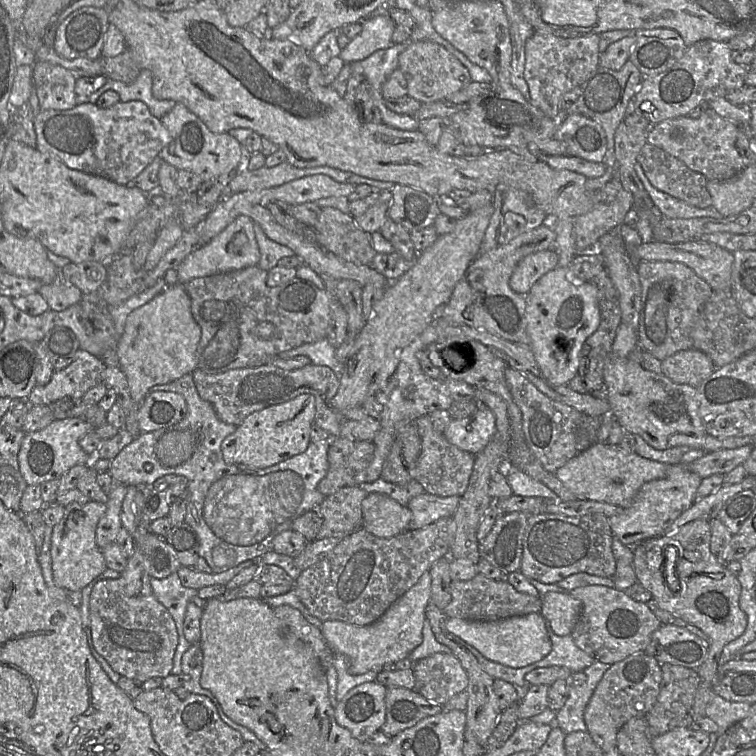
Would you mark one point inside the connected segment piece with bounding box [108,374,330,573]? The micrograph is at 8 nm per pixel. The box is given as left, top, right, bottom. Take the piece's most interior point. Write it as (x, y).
(236, 511)

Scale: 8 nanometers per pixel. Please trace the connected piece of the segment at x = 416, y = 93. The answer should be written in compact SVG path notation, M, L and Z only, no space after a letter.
M409 41L398 60L408 84L408 95L421 103L445 101L472 82L467 67L444 46L434 41Z

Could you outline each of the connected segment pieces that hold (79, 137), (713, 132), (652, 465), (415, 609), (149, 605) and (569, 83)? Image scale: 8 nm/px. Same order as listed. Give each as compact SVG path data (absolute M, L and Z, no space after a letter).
M129 101L129 102L117 102L108 108L100 108L95 103L90 104L79 104L68 110L41 110L34 116L34 128L36 132L36 143L37 149L53 155L60 159L67 167L70 169L82 171L84 173L89 173L96 176L101 176L116 182L119 185L126 185L133 179L135 179L160 153L160 151L171 142L171 136L163 125L161 120L153 116L147 107L147 105L142 101Z
M708 108L698 118L680 116L651 125L647 131L647 143L655 145L682 161L689 169L703 174L707 180L727 180L746 166L736 148L740 125L718 115Z
M594 443L587 450L560 467L553 475L578 500L606 502L625 509L630 507L641 486L667 475L668 464L643 458L636 452L629 453L619 445Z
M425 572L418 582L398 598L386 612L375 622L358 626L343 621L324 621L321 633L334 654L343 654L348 659L348 672L352 675L364 674L368 671L382 671L383 666L408 658L409 654L421 644L422 629L426 619L425 611L431 602L431 575Z
M135 545L121 576L97 582L90 595L93 646L115 672L138 682L171 674L179 642L175 621L154 596L150 580L148 561Z
M535 31L525 46L524 78L530 92L530 102L548 117L559 120L562 116L562 96L575 87L582 86L599 66L599 34L585 37L562 38L551 33Z

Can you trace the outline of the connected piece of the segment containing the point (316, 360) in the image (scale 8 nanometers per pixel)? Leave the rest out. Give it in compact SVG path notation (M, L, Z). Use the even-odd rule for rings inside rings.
M327 338L314 343L306 343L279 354L279 357L283 359L290 359L297 356L306 356L313 364L330 367L339 378L343 373L344 361L340 361L336 357L336 348L329 343Z

